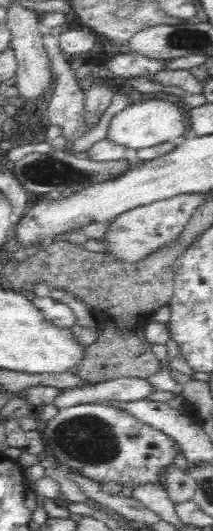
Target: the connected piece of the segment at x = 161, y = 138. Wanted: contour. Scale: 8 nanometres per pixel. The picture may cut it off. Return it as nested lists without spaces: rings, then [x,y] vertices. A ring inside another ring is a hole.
[[[151,99],[133,103],[128,108],[124,108],[122,112],[118,112],[108,124],[106,140],[126,150],[138,151],[172,142],[185,135],[186,131],[188,131],[187,113],[181,104]]]

